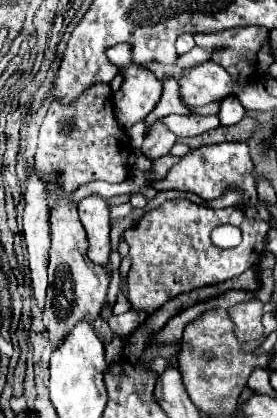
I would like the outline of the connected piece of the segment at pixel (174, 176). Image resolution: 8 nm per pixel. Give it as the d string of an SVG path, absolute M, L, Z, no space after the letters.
M220 143L220 145L206 145L200 149L190 151L184 155L162 181L152 183L158 191L162 189L180 189L180 191L192 191L200 195L202 199L210 201L220 197L226 189L230 187L240 187L244 191L244 201L246 205L254 205L258 195L256 195L256 177L252 175L252 161L250 161L250 151L246 143Z

